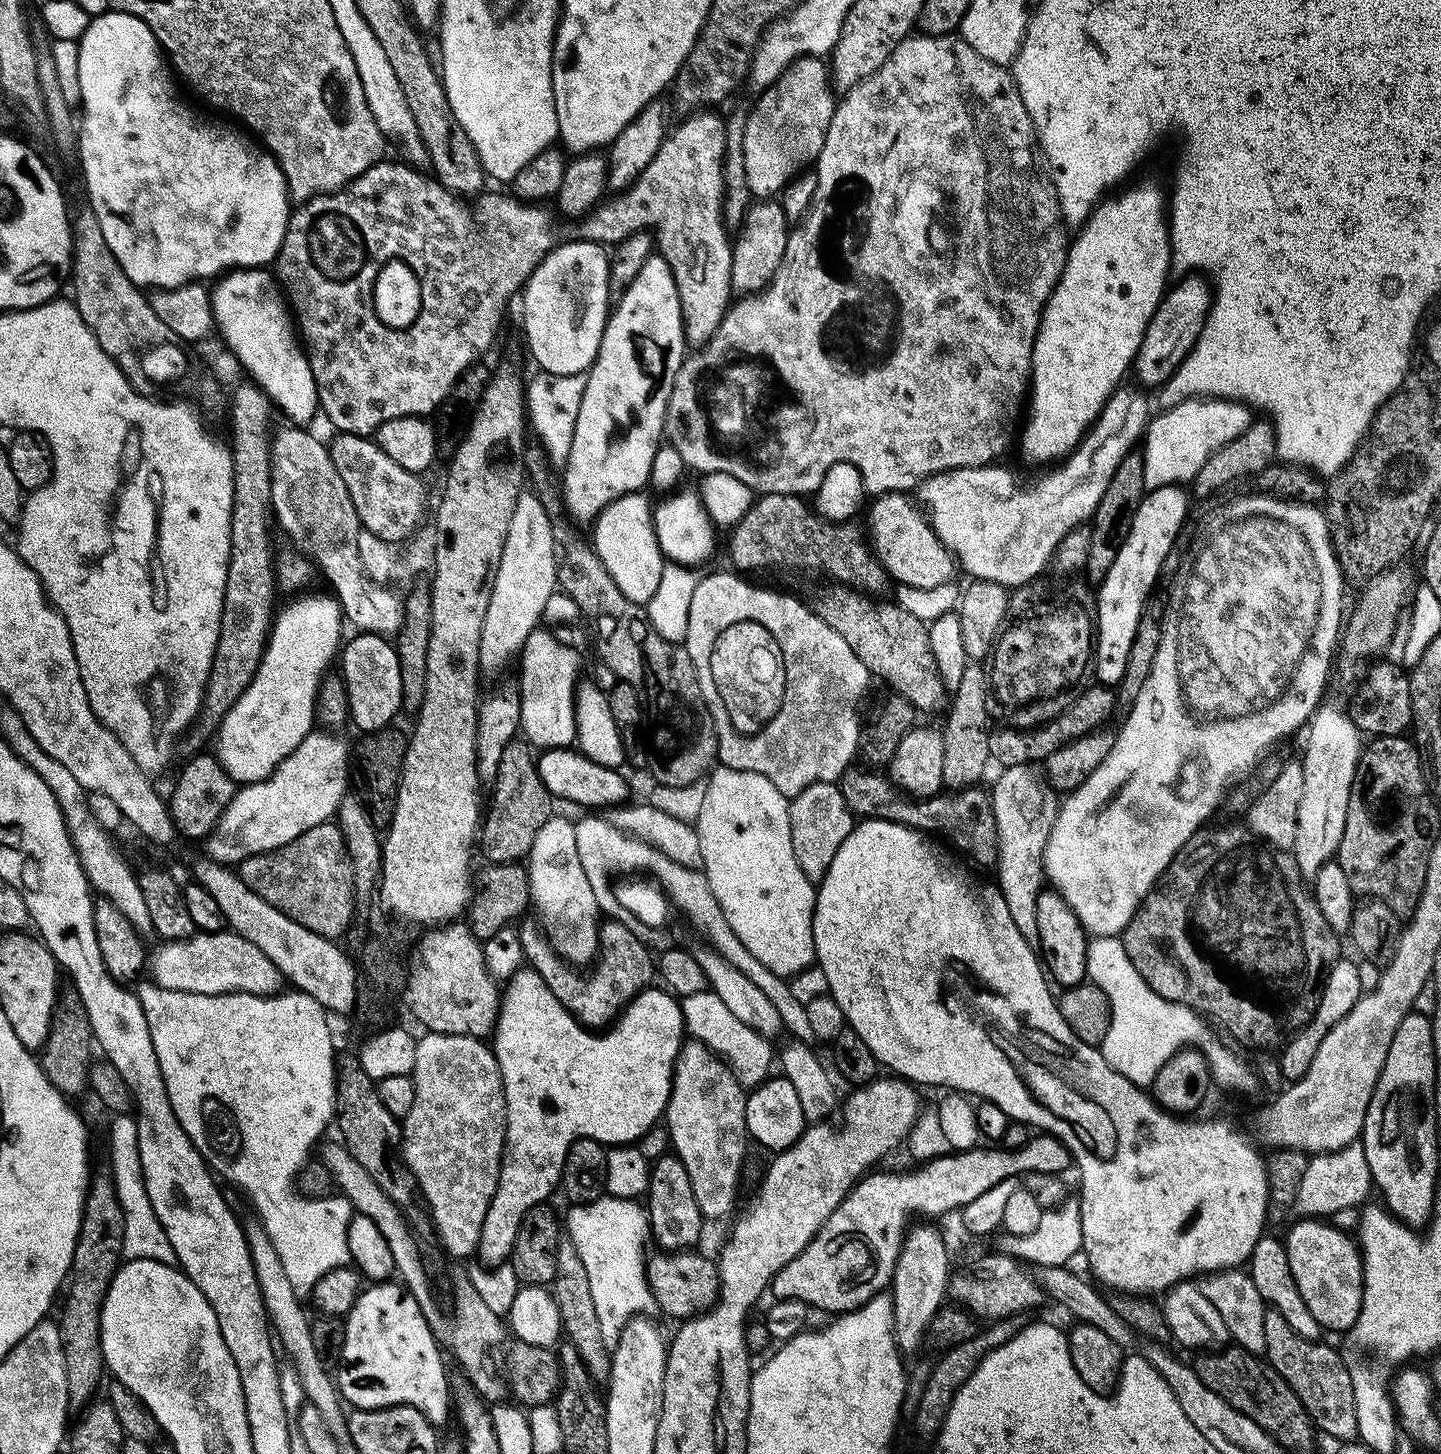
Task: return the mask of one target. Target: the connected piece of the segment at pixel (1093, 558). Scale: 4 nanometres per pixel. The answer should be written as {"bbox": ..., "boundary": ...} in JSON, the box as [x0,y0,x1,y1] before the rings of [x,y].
{"bbox":[1084,450,1146,586],"boundary":[[[1138,450],[1128,452],[1126,458],[1119,463],[1118,468],[1111,478],[1105,494],[1099,500],[1096,509],[1093,509],[1093,517],[1090,521],[1091,540],[1087,566],[1084,571],[1094,585],[1098,586],[1109,573],[1110,566],[1117,558],[1117,552],[1125,541],[1132,525],[1135,507],[1140,505],[1146,494],[1145,466],[1143,453]]]}

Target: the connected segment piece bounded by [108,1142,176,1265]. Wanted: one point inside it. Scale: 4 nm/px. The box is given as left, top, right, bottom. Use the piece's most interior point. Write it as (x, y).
(143, 1238)

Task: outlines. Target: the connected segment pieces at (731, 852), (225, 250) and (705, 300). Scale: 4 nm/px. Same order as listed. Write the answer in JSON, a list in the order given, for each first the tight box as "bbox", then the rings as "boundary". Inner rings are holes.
[{"bbox":[694,767,817,978],"boundary":[[[721,767],[711,773],[701,816],[694,823],[701,840],[704,858],[702,871],[710,882],[710,890],[714,890],[720,899],[722,910],[730,922],[730,930],[746,942],[746,950],[750,950],[762,966],[785,978],[792,978],[795,972],[803,968],[813,967],[816,958],[812,914],[816,910],[817,889],[813,881],[802,874],[798,858],[794,858],[789,803],[789,797],[781,794],[776,783],[766,778],[763,772],[739,772]]]},{"bbox":[78,10,290,290],"boundary":[[[105,10],[93,15],[91,19],[89,19],[88,28],[80,35],[78,43],[80,45],[80,49],[78,50],[78,86],[80,87],[80,104],[82,105],[82,109],[84,108],[84,116],[82,112],[82,119],[80,120],[78,157],[80,156],[80,168],[84,171],[84,188],[88,191],[88,200],[90,202],[88,204],[90,205],[91,212],[98,218],[98,226],[102,230],[102,238],[106,238],[106,246],[110,246],[110,254],[114,254],[114,258],[118,258],[118,266],[122,266],[122,270],[126,270],[126,278],[130,278],[130,282],[134,282],[139,288],[159,290],[161,288],[177,288],[183,284],[191,284],[193,282],[204,282],[207,281],[207,276],[216,278],[221,274],[227,273],[229,270],[235,270],[237,268],[262,268],[271,265],[273,261],[275,261],[277,254],[280,253],[282,238],[286,234],[286,226],[288,225],[288,217],[290,215],[290,207],[288,208],[288,204],[290,205],[288,183],[282,174],[279,162],[273,158],[272,153],[261,147],[251,135],[245,134],[239,127],[236,127],[237,129],[227,128],[224,124],[211,124],[210,121],[203,120],[200,116],[195,116],[195,114],[175,96],[176,88],[172,85],[173,77],[170,75],[169,65],[162,55],[160,43],[154,38],[150,26],[146,26],[146,22],[142,18],[134,18],[134,14],[126,14],[119,10]]]},{"bbox":[602,110,734,350],"boundary":[[[699,110],[691,115],[685,115],[681,128],[673,127],[670,132],[670,138],[665,139],[664,145],[658,150],[658,154],[654,154],[654,162],[650,162],[650,166],[646,166],[646,170],[642,170],[642,174],[623,192],[617,192],[611,198],[605,199],[602,204],[604,208],[604,236],[608,242],[615,242],[633,236],[635,232],[646,232],[651,230],[654,233],[654,244],[658,249],[659,255],[663,256],[664,261],[670,266],[672,277],[676,283],[678,290],[678,302],[682,310],[682,318],[684,319],[684,343],[689,349],[695,350],[708,343],[708,339],[714,334],[714,330],[718,330],[718,326],[722,322],[725,313],[728,312],[730,301],[733,299],[734,293],[731,286],[731,258],[733,241],[728,240],[729,229],[726,227],[724,216],[724,123],[725,117],[716,113],[716,110]]]}]

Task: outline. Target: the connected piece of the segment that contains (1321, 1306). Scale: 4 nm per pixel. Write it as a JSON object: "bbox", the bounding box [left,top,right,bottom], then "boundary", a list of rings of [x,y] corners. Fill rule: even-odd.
{"bbox":[1286,1218,1364,1332],"boundary":[[[1300,1218],[1286,1235],[1290,1274],[1298,1282],[1298,1294],[1306,1301],[1310,1314],[1321,1329],[1344,1332],[1355,1329],[1364,1301],[1364,1261],[1357,1241],[1352,1240],[1332,1222],[1320,1218]]]}

